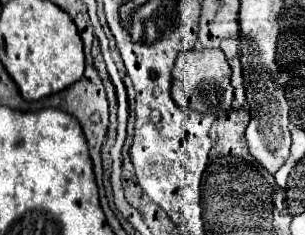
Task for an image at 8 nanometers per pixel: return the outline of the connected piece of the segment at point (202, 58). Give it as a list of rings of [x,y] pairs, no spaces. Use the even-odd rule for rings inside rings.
[[[202,48],[182,52],[174,64],[172,72],[172,98],[184,110],[196,110],[200,114],[226,112],[232,106],[232,70],[220,48]]]

